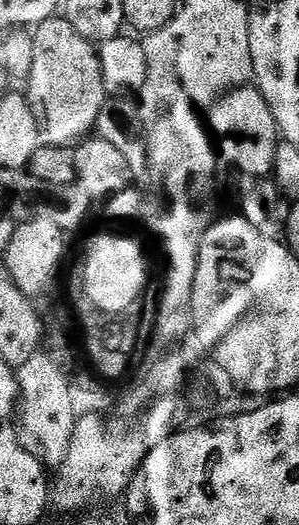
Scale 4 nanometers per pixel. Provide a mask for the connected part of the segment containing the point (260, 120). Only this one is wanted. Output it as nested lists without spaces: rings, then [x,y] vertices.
[[[254,85],[237,86],[222,95],[209,111],[209,130],[217,139],[218,157],[222,161],[224,158],[233,169],[240,170],[240,175],[267,176],[272,173],[281,135],[269,104]]]

